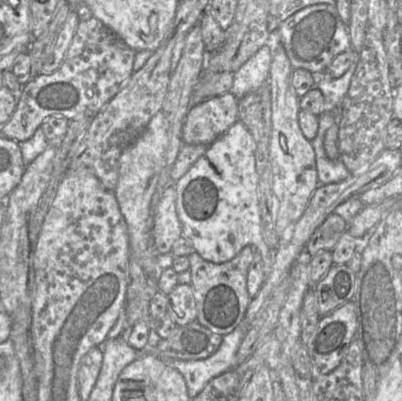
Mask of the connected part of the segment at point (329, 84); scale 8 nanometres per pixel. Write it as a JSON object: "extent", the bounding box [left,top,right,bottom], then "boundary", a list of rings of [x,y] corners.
{"extent":[316,60,358,111],"boundary":[[[358,60],[350,65],[349,69],[338,78],[331,78],[327,74],[318,75],[316,87],[321,91],[324,98],[324,111],[339,111],[342,101],[348,92],[350,82],[355,73]]]}

